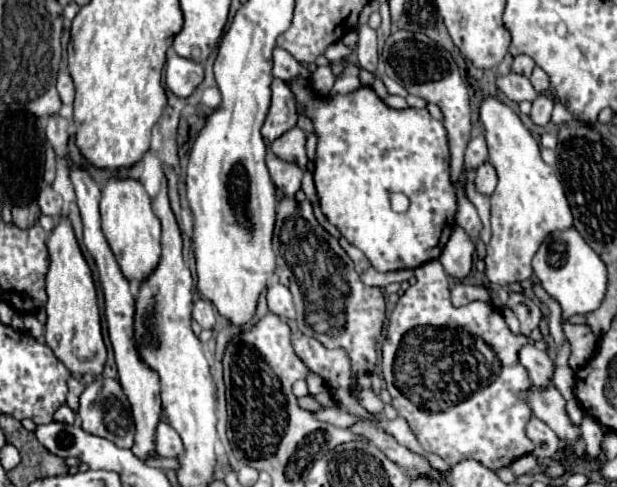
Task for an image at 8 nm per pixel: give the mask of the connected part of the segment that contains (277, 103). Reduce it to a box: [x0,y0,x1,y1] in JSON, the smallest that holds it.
[261,78,299,142]

